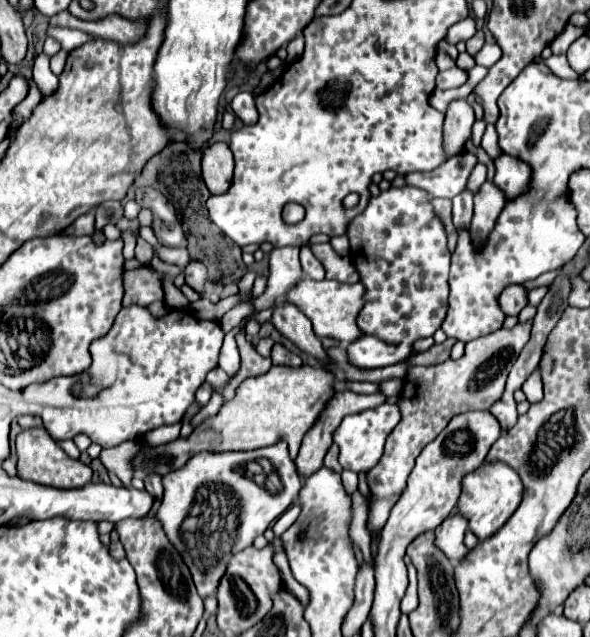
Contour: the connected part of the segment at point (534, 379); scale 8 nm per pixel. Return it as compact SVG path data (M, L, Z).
M538 369L526 379L526 383L522 385L522 391L524 391L526 399L532 401L532 403L536 403L536 401L542 399L544 393L542 393L542 381L540 381L540 373L538 373Z

